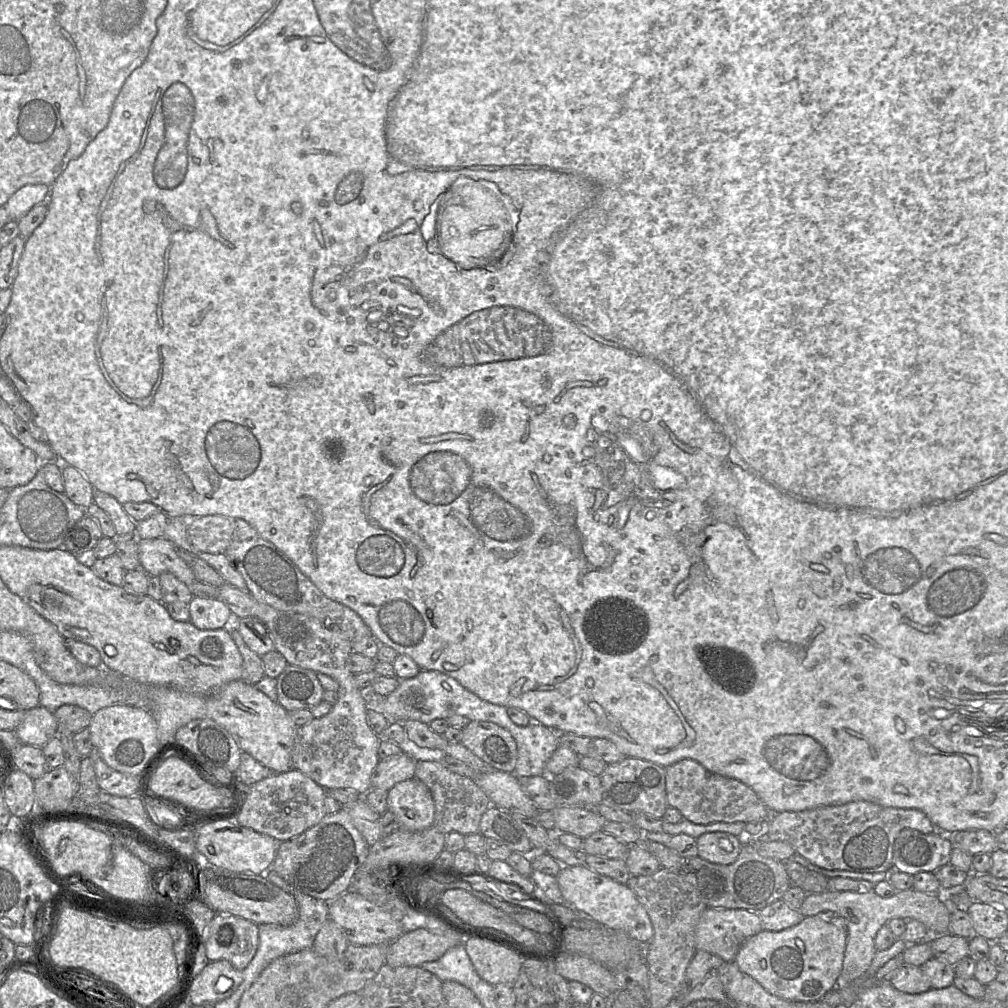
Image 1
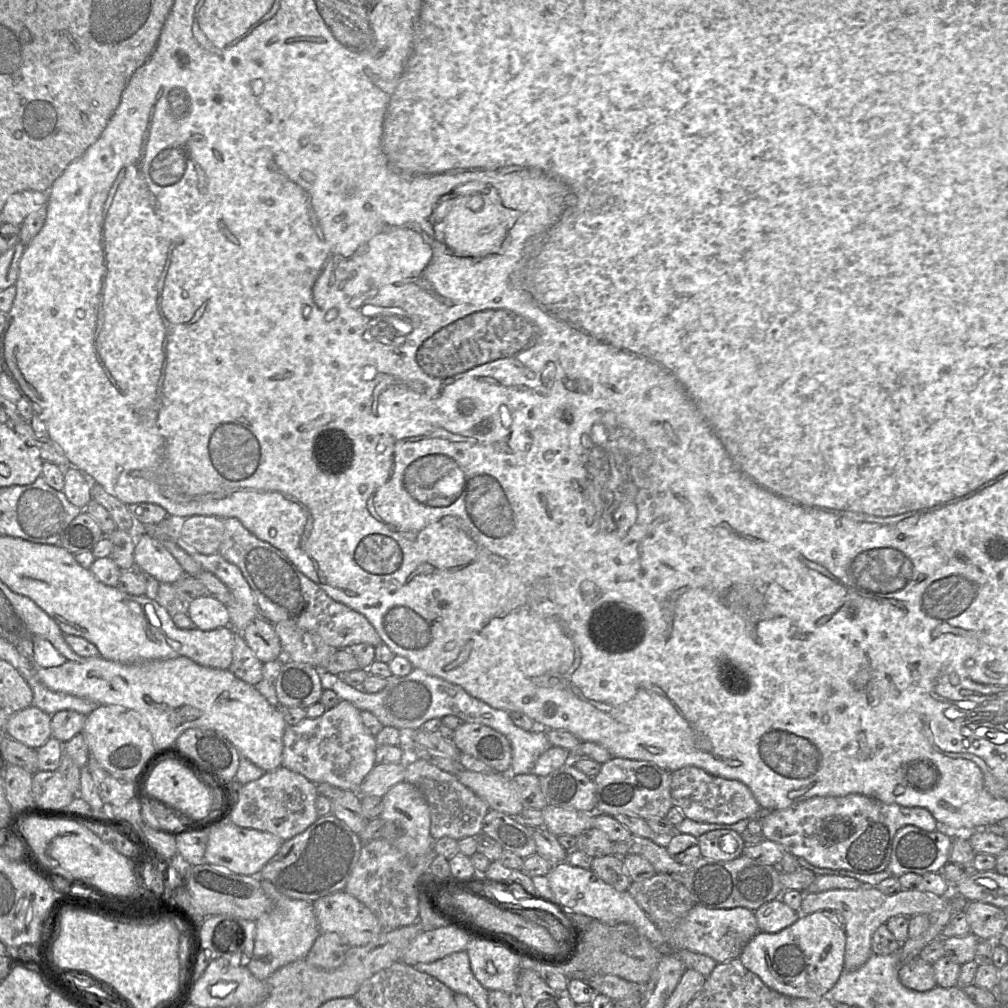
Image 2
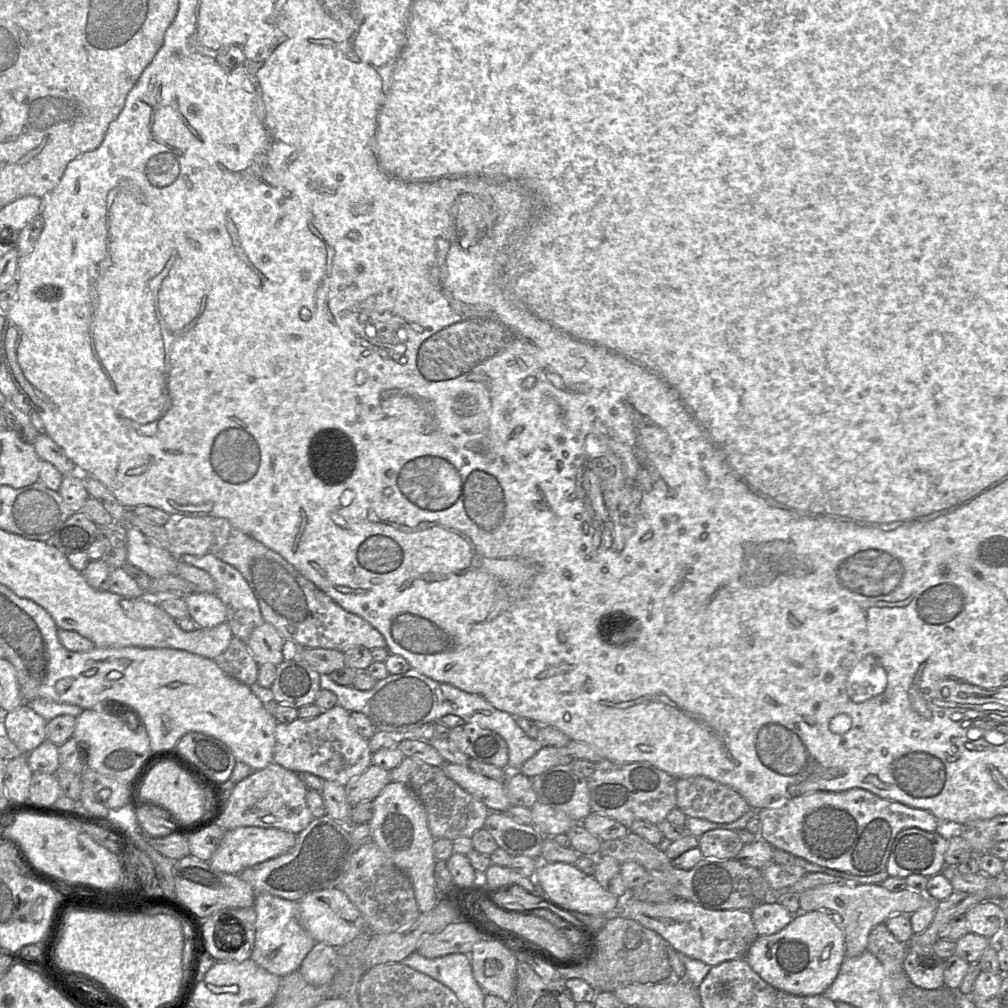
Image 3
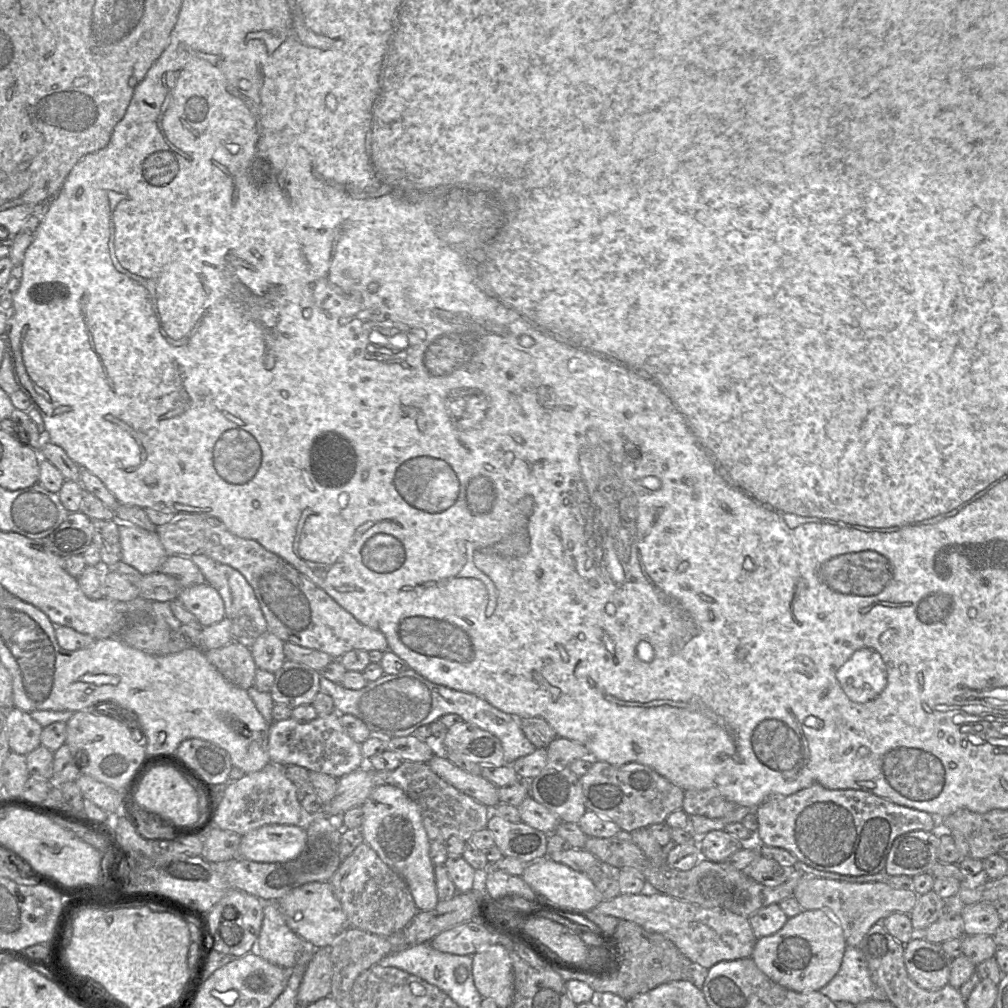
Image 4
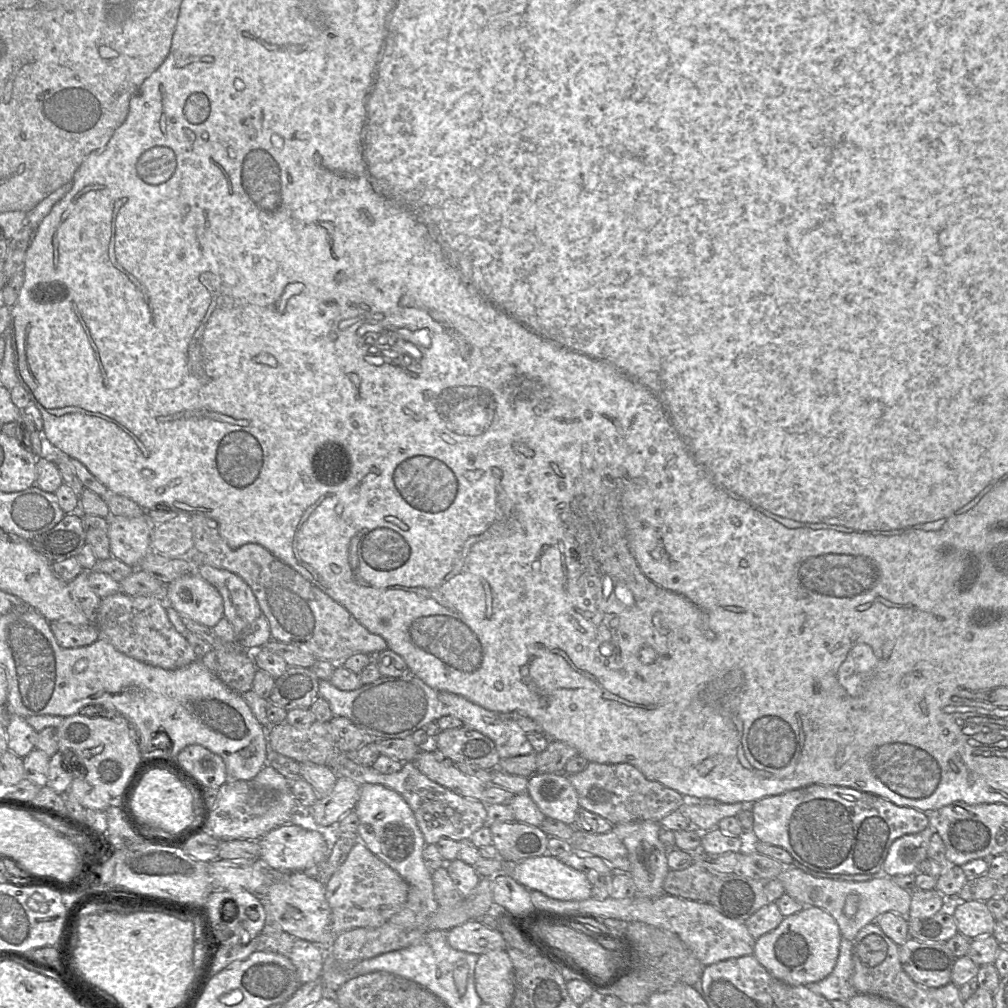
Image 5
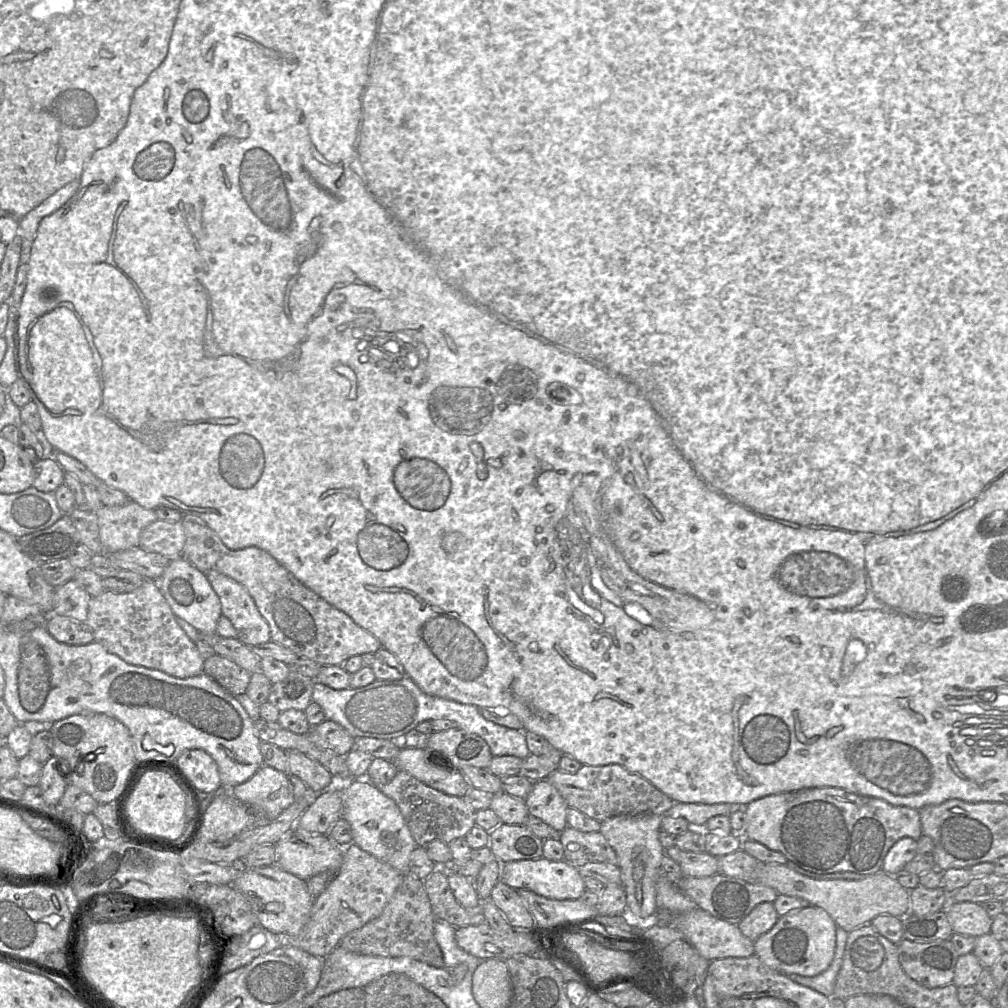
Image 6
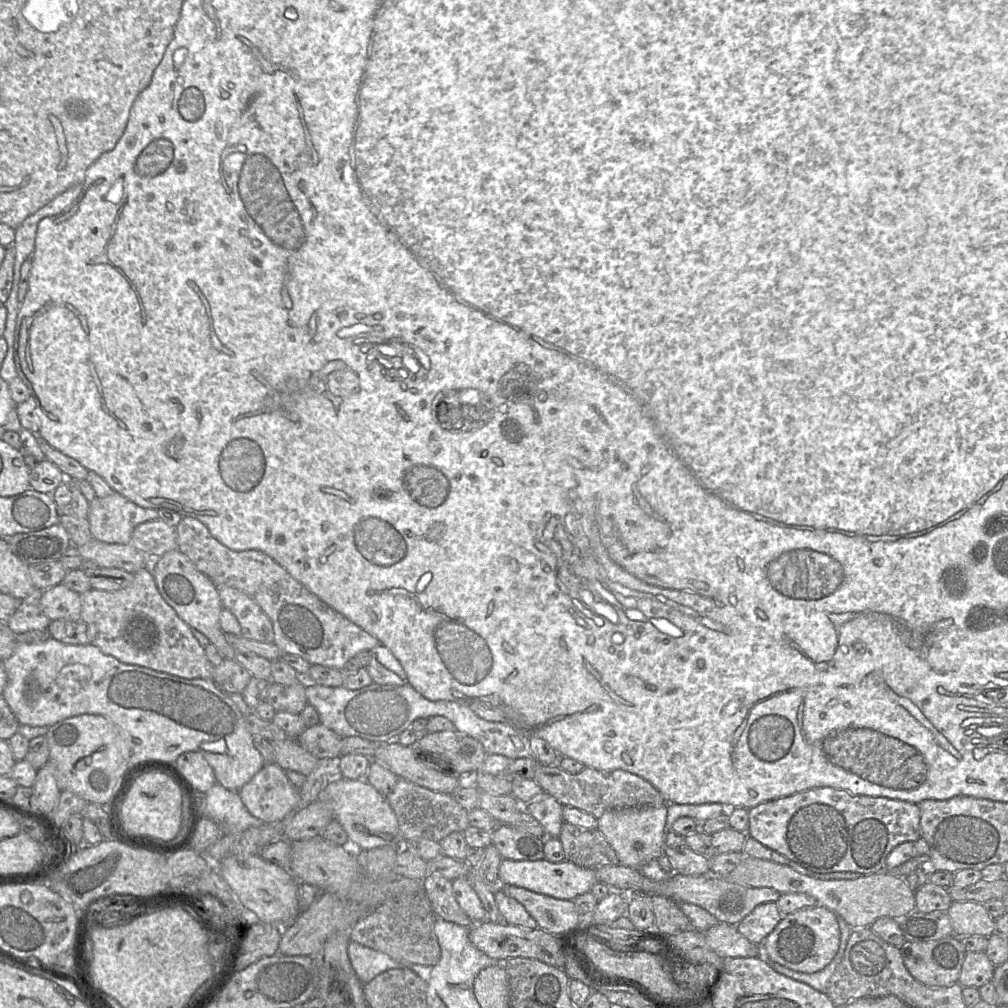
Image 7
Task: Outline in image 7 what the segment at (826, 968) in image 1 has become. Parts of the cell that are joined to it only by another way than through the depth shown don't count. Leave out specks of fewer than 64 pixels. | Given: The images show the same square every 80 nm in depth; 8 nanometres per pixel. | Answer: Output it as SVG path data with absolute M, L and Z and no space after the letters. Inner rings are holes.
M825 906L804 907L782 917L764 939L762 950L773 962L803 973L815 973L826 967L836 955L840 929L836 914Z

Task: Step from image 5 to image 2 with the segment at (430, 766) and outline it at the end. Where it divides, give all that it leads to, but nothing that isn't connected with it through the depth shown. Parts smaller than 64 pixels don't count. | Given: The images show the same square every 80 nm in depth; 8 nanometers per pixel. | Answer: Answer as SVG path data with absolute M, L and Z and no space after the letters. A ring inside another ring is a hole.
M462 768L458 780L483 799L490 809L517 817L524 809L512 785L510 774L472 772Z

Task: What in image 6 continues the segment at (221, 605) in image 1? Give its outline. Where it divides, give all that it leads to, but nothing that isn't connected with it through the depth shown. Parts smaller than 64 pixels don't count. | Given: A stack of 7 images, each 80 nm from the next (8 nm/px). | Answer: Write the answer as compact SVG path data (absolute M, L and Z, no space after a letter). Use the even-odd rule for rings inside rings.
M183 556L171 558L158 581L159 589L176 617L196 628L200 634L216 633L222 615L220 599L206 575L195 568Z

